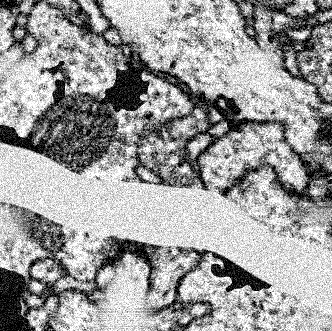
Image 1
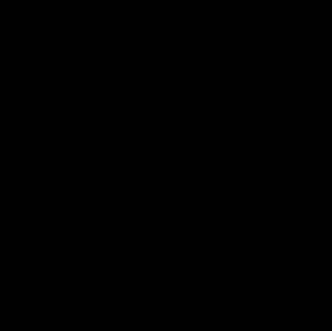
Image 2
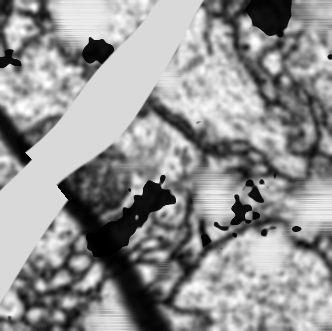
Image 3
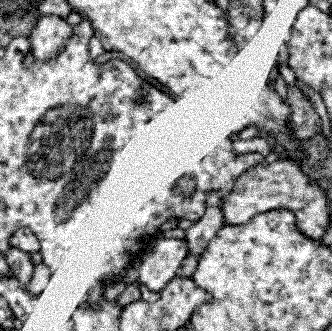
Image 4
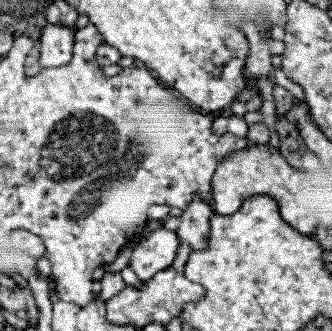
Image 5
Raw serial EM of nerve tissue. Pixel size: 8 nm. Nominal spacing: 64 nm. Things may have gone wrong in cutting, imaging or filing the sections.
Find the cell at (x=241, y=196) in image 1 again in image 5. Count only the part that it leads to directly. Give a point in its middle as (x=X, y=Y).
(x=260, y=276)

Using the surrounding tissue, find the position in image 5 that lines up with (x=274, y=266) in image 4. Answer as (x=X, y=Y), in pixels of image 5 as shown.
(x=261, y=257)

